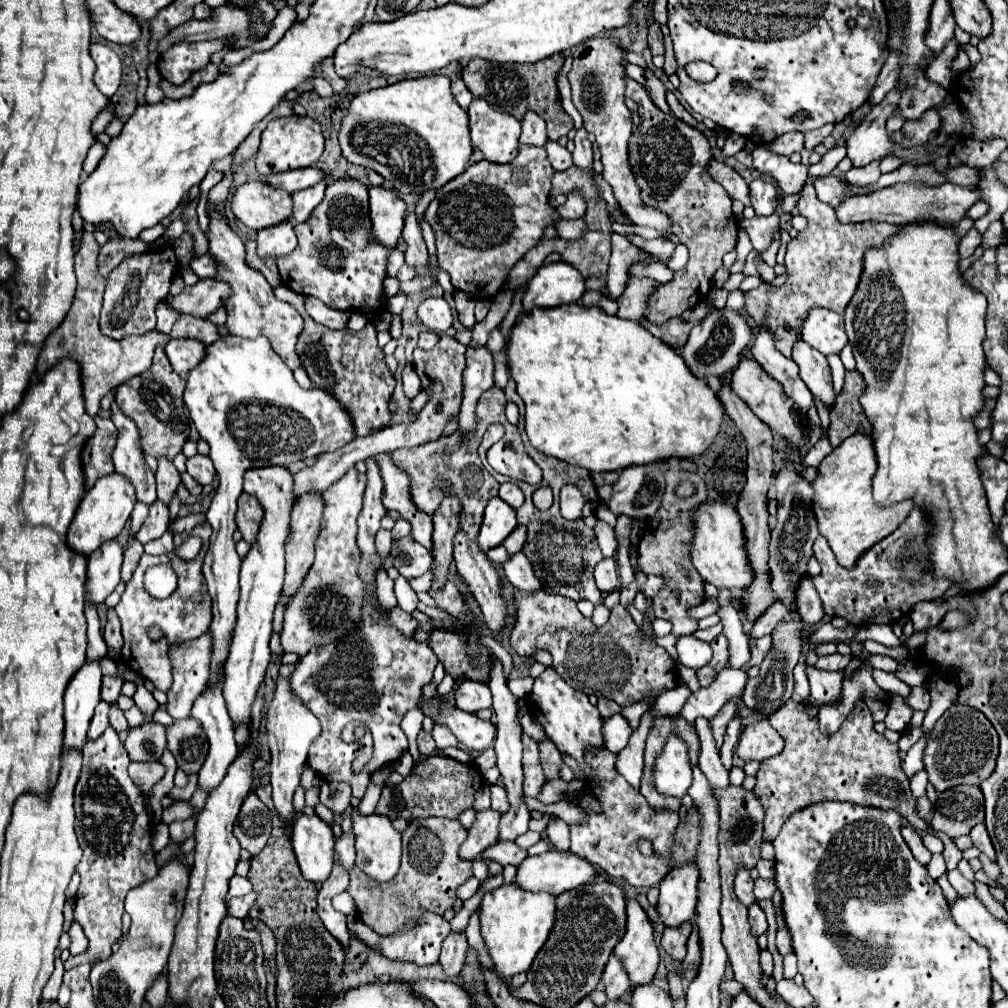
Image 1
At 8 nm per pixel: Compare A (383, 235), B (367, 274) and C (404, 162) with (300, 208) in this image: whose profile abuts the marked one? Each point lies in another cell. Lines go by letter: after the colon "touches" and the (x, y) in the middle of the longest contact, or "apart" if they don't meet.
A: apart
B: touches (315, 207)
C: apart

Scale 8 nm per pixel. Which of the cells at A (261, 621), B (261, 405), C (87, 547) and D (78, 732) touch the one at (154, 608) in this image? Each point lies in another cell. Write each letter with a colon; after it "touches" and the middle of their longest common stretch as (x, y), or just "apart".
A: apart
B: touches (204, 576)
C: apart
D: apart

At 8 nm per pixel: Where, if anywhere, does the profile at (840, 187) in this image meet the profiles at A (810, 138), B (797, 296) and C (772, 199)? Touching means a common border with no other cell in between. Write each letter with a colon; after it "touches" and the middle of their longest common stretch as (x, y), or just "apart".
A: apart
B: touches (822, 200)
C: apart

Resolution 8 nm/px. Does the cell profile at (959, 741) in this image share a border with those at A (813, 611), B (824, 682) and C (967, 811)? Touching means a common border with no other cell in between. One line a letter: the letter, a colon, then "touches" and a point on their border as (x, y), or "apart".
A: apart
B: apart
C: touches (959, 784)

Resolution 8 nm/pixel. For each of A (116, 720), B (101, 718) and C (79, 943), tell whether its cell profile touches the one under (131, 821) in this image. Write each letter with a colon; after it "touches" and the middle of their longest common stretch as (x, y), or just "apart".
A: touches (113, 729)
B: touches (100, 734)
C: touches (84, 935)

